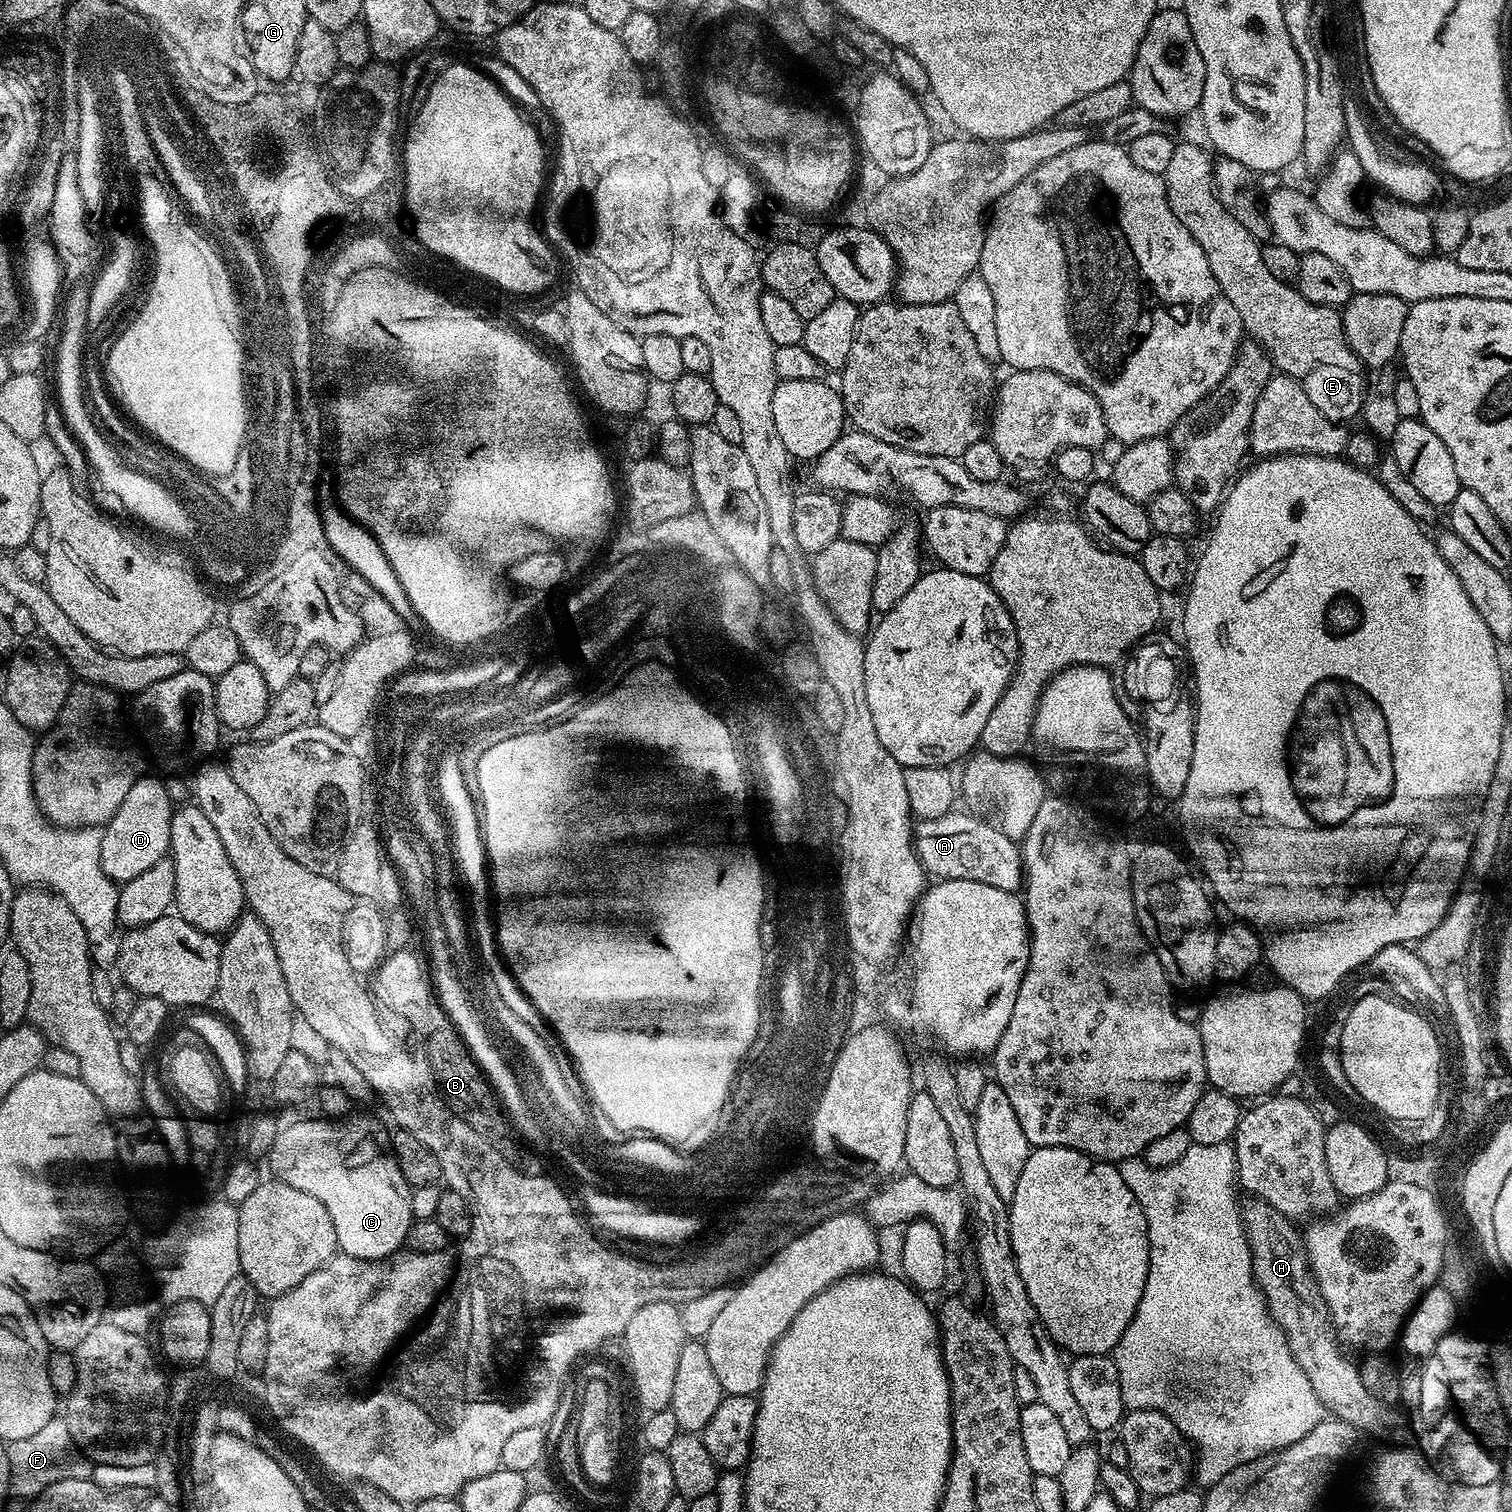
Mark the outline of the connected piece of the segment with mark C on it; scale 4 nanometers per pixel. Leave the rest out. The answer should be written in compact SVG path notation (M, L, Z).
M349 1115L347 1118L300 1120L297 1124L284 1124L274 1138L274 1146L268 1151L266 1163L272 1167L271 1175L277 1180L314 1194L326 1210L330 1210L330 1222L334 1222L337 1249L345 1256L363 1260L385 1260L405 1247L406 1230L412 1225L410 1198L412 1188L402 1178L396 1157L389 1151L390 1136L372 1116Z

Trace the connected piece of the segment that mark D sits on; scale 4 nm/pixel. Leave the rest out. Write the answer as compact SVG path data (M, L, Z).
M144 774L134 782L134 786L130 786L122 806L118 806L116 813L102 828L102 870L117 885L126 883L130 878L138 878L138 874L154 866L154 862L169 855L173 811L172 799L170 794L166 794L166 786L161 777Z

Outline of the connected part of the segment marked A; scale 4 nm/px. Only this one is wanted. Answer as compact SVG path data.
M953 810L942 818L916 820L912 830L912 846L925 873L936 880L969 880L986 882L994 890L1019 893L1024 882L1024 859L1020 844L1006 838L992 822L987 824L968 812Z

